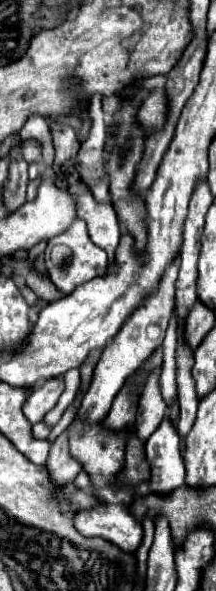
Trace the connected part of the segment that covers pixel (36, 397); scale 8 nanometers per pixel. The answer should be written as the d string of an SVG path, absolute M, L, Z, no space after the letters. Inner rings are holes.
M61 375L61 377L47 379L41 387L33 389L33 391L29 393L29 397L27 397L27 403L23 405L25 417L27 417L31 423L41 421L41 419L57 405L63 389L65 389L63 375Z

